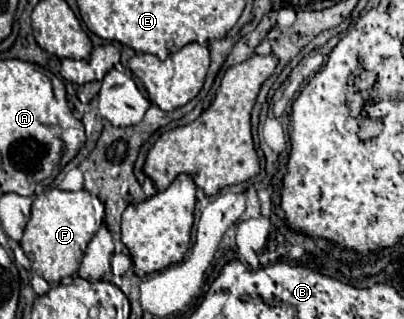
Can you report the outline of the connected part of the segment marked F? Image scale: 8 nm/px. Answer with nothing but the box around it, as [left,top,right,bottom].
[20,188,104,284]

